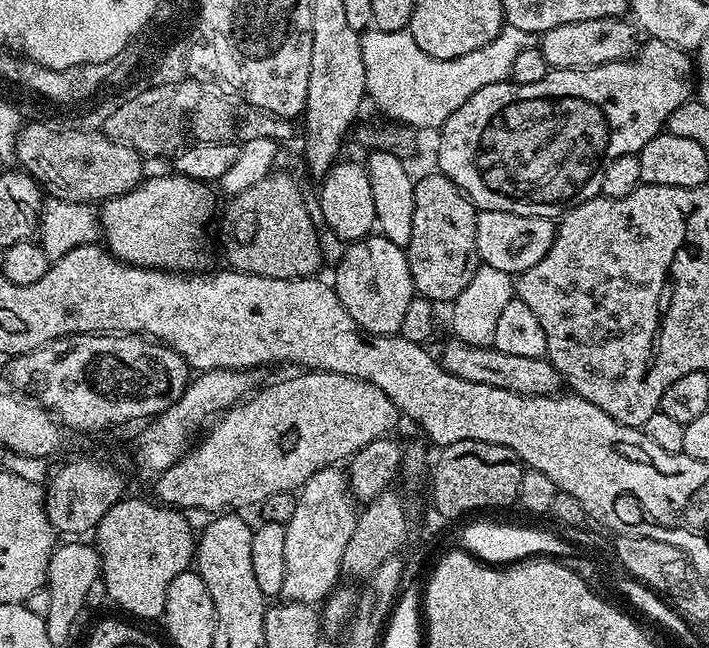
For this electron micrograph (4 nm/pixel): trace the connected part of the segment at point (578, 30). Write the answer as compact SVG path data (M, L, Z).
M594 18L586 22L566 22L562 26L554 26L554 30L543 32L538 47L552 70L593 68L606 62L627 60L637 51L638 39L636 40L637 29L626 21L624 18Z

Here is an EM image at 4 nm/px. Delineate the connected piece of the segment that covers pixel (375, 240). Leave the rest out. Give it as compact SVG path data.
M383 234L353 240L345 248L348 249L341 254L336 268L334 287L342 306L346 306L346 314L364 332L375 336L397 335L414 295L407 251Z

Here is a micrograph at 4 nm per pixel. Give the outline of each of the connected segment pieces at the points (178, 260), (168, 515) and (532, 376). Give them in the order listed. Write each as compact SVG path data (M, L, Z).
M149 175L134 190L103 201L98 208L102 240L107 251L124 264L192 274L203 269L200 267L208 256L204 239L208 236L212 215L213 220L217 215L218 204L216 208L216 200L208 189L211 187L205 181L171 175Z
M125 498L113 506L94 530L94 547L100 553L100 575L106 584L108 599L116 603L129 617L141 616L144 620L163 617L166 606L166 590L178 574L189 571L194 560L197 537L188 525L183 511L170 508L155 499L131 500Z
M448 338L444 349L438 352L440 365L451 376L470 382L482 382L486 386L498 386L498 390L510 390L519 396L555 396L561 391L562 381L558 370L545 357L521 358L518 354L502 354L491 346L479 348L455 338Z

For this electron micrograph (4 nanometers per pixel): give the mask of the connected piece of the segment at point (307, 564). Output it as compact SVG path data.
M339 467L318 470L298 489L294 518L284 525L286 530L286 579L282 582L280 596L285 601L293 600L313 606L328 599L341 579L342 556L353 534L358 515L358 504L348 486L348 477Z

